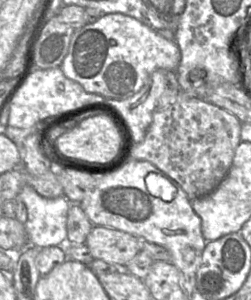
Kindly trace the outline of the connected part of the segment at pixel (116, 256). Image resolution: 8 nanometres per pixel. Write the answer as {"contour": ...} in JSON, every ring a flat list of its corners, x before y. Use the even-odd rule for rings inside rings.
{"contour":[[93,226,86,245,95,259,122,266,126,266,141,250,139,238,106,226]]}

